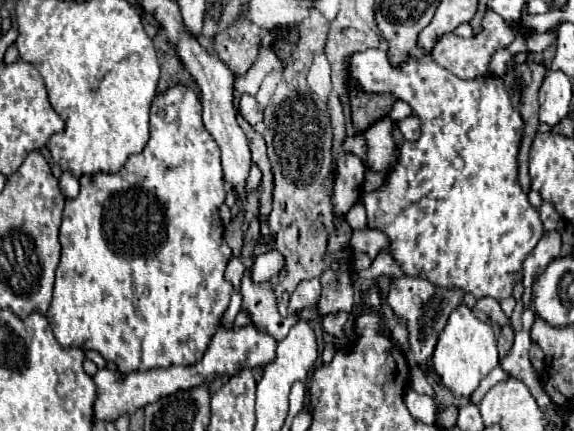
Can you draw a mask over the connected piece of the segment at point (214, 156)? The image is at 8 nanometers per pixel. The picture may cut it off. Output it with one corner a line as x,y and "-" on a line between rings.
185,84
157,94
151,106
151,138
145,150
133,154
117,174
81,176
77,198
65,200
59,228
61,260
47,312
63,348
97,350
125,374
177,364
191,366
203,358
233,286
225,280
231,248
223,238
219,218
219,206
225,200
219,148
203,126
201,110
199,96

